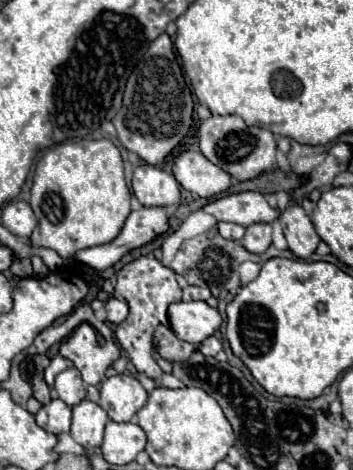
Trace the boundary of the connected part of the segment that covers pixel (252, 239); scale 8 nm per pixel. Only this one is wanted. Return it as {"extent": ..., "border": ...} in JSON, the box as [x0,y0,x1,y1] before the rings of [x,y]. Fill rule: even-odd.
{"extent":[242,222,272,254],"border":[[[256,222],[256,224],[250,224],[246,228],[242,246],[248,248],[248,252],[262,254],[262,252],[268,250],[270,244],[272,244],[272,224],[268,224],[268,222]]]}

